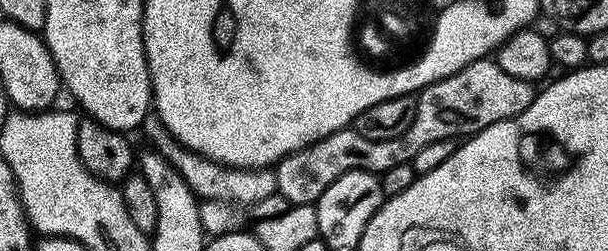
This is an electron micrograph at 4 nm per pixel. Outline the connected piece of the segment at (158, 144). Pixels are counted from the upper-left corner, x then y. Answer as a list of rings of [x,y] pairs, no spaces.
[[[150,112],[145,117],[144,122],[141,123],[139,130],[140,133],[145,133],[153,141],[152,149],[160,154],[162,158],[165,158],[170,166],[175,167],[179,172],[179,176],[183,176],[187,188],[191,188],[191,192],[197,195],[198,199],[205,202],[220,203],[222,194],[226,198],[224,201],[230,207],[233,205],[256,208],[263,200],[267,200],[271,195],[277,193],[276,169],[258,168],[255,170],[243,170],[240,168],[229,168],[224,171],[225,175],[221,178],[221,173],[223,173],[221,163],[212,162],[210,158],[204,158],[201,154],[195,153],[194,150],[188,150],[180,142],[175,141],[169,135],[169,129],[163,125],[156,113]]]

